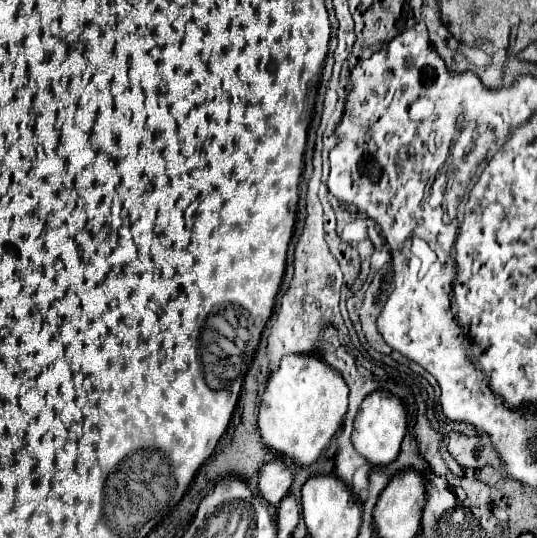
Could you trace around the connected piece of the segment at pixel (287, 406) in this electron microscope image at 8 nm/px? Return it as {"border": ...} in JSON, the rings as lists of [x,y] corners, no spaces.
{"border":[[[286,356],[282,358],[282,364],[276,372],[272,372],[266,392],[262,396],[260,404],[260,414],[258,414],[258,426],[262,440],[268,448],[286,454],[300,466],[310,466],[314,464],[320,454],[330,446],[332,436],[340,428],[344,414],[348,408],[348,388],[342,376],[334,372],[326,362],[322,362],[316,356]]]}

